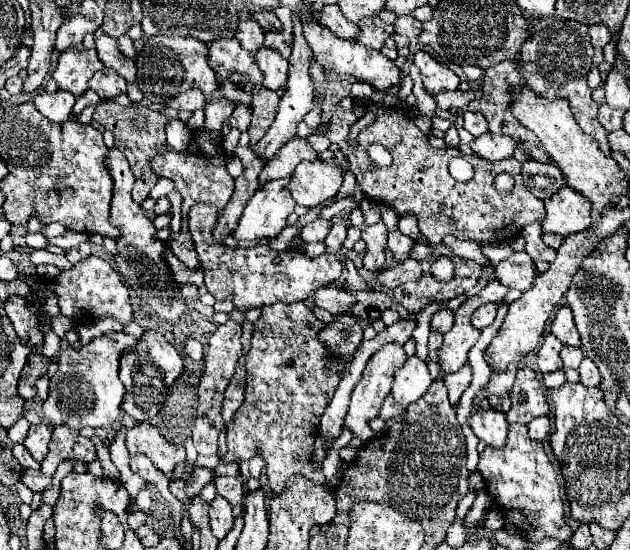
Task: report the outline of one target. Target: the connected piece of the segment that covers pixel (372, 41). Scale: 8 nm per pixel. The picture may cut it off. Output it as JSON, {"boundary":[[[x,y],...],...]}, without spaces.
{"boundary":[[[374,20],[374,22],[360,22],[360,38],[358,42],[368,46],[368,48],[374,48],[374,50],[380,50],[384,40],[394,36],[394,26],[392,24],[386,24],[386,22],[380,22],[380,20]]]}

